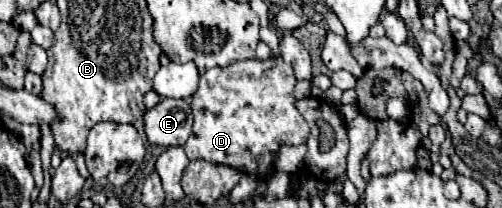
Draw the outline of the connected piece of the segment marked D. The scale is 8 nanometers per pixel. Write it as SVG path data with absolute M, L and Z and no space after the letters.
M281 56L277 58L251 58L251 60L237 60L225 68L211 68L201 76L199 88L193 94L191 110L195 116L193 132L189 140L183 144L185 154L189 160L205 160L219 166L231 166L243 174L257 176L259 180L269 180L275 174L275 156L283 144L299 146L307 142L307 122L299 116L295 108L295 72L291 64L285 64Z

